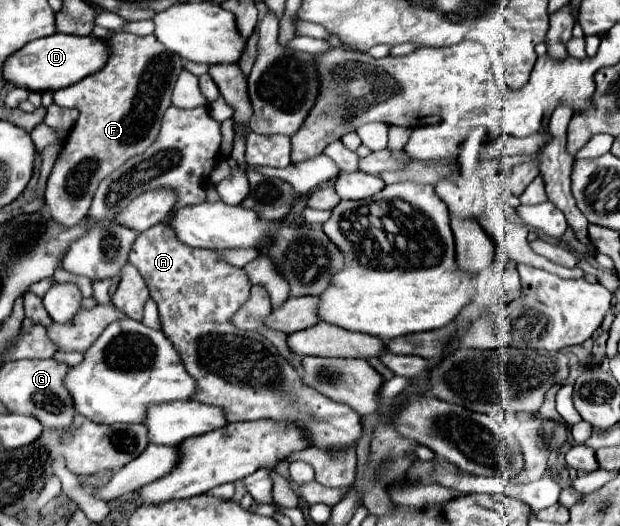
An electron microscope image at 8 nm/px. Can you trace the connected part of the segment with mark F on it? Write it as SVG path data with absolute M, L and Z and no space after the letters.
M115 33L109 39L109 47L111 47L111 57L99 73L89 75L89 77L81 79L79 83L73 83L73 85L63 87L53 93L53 99L57 105L79 109L79 119L73 125L73 129L69 131L69 137L67 137L59 157L55 159L55 165L51 169L51 175L49 175L47 187L45 187L45 203L47 203L53 219L57 219L57 223L65 223L65 227L77 225L87 215L87 211L91 207L91 197L93 197L97 185L101 183L101 179L111 175L117 169L117 165L125 163L133 155L143 153L157 139L163 113L171 105L173 85L175 85L179 73L183 71L181 57L167 51L155 39L155 35L139 37L133 33Z

